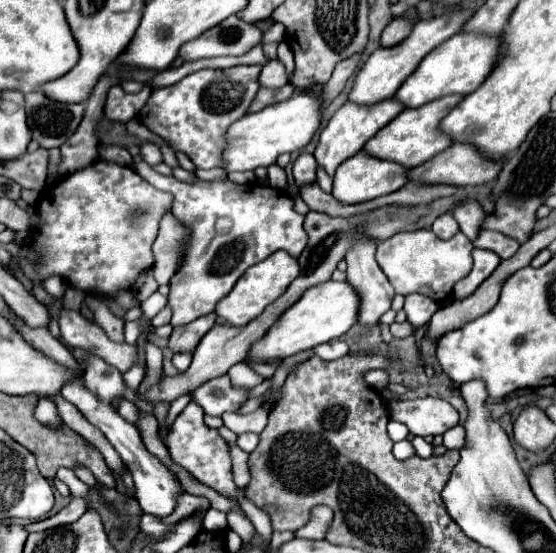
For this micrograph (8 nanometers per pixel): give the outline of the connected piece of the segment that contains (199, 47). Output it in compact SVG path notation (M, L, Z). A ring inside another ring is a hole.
M228 16L222 24L206 30L192 42L180 48L184 60L212 58L212 56L240 56L262 42L262 30L238 16Z

